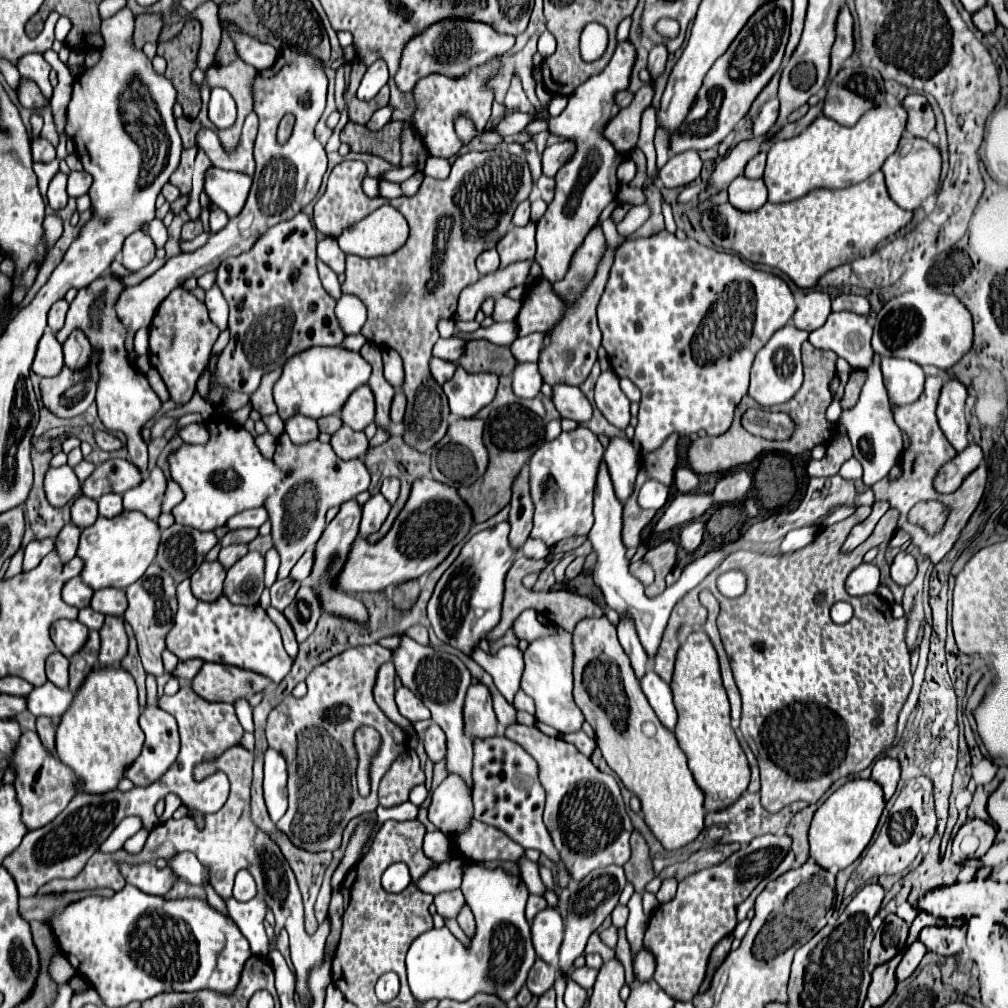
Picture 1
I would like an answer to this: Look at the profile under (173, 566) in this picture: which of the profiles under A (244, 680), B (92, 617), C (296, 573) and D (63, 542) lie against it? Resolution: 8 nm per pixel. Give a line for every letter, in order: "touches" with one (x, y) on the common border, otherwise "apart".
A: apart
B: apart
C: apart
D: apart

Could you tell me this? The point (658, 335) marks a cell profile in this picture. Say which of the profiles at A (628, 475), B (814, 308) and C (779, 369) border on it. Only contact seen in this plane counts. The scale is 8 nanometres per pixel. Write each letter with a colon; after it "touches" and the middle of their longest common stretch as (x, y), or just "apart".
A: touches (634, 447)
B: touches (795, 310)
C: touches (758, 351)

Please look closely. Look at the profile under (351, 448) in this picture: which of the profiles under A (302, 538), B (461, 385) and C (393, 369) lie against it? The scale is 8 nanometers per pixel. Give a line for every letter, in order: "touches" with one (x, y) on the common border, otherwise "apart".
A: touches (340, 457)
B: apart
C: apart

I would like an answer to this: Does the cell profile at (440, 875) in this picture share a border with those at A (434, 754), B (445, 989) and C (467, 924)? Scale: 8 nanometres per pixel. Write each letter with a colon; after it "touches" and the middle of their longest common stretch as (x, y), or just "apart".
A: apart
B: touches (463, 875)
C: apart

